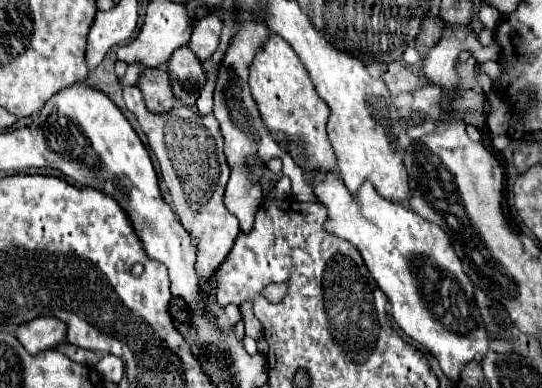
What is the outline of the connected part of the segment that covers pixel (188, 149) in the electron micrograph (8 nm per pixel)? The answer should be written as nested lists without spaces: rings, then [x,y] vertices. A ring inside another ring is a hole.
[[[124,85],[124,101],[126,101],[126,107],[136,115],[142,131],[146,133],[148,145],[160,163],[162,179],[170,189],[172,207],[178,213],[180,223],[184,225],[184,229],[194,241],[196,275],[204,293],[206,313],[220,327],[220,317],[218,317],[220,305],[216,303],[216,297],[206,293],[206,285],[210,277],[216,273],[216,269],[226,261],[234,245],[234,239],[240,233],[236,217],[230,215],[222,203],[230,169],[222,153],[220,125],[212,113],[200,115],[194,109],[170,109],[166,113],[150,113],[146,109],[144,97],[138,87]]]

